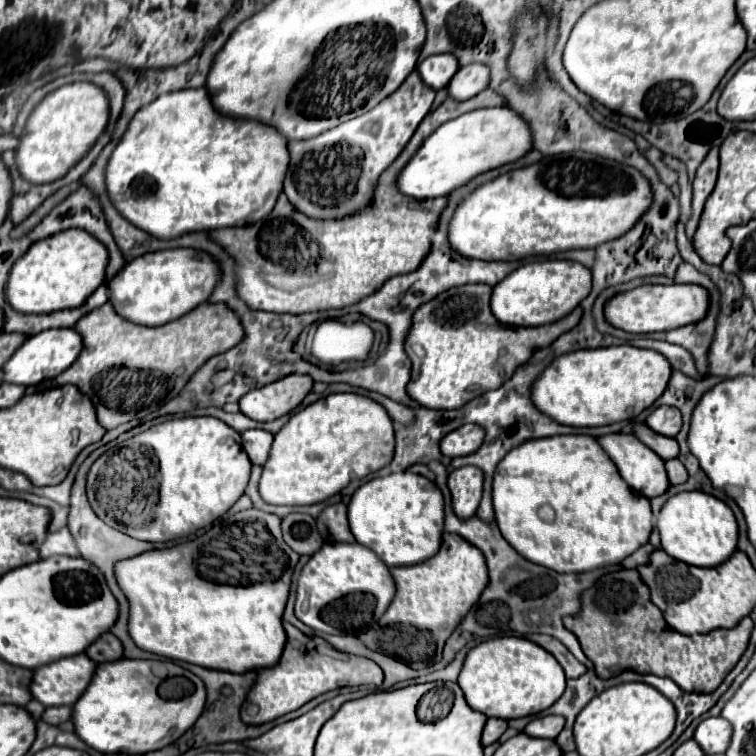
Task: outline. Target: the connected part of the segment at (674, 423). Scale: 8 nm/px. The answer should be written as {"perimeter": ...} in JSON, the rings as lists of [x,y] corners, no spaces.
{"perimeter":[[[660,405],[658,409],[654,409],[648,417],[646,417],[646,425],[666,437],[676,437],[676,433],[682,427],[682,417],[680,411],[670,407],[670,405]]]}

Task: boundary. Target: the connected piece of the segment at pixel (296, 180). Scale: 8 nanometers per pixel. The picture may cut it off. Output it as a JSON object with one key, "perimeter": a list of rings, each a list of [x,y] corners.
{"perimeter":[[[412,71],[400,89],[380,101],[372,111],[314,139],[290,141],[290,165],[284,179],[284,193],[290,203],[298,211],[320,219],[340,219],[366,207],[372,199],[376,179],[404,151],[422,119],[430,113],[434,95],[434,89],[420,81],[418,71]]]}

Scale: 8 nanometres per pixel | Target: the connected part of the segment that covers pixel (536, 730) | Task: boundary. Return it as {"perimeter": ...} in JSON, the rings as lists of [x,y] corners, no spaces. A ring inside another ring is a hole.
{"perimeter":[[[544,715],[534,721],[530,721],[524,729],[526,735],[530,737],[544,737],[544,739],[556,739],[558,733],[564,727],[564,719],[558,715]]]}

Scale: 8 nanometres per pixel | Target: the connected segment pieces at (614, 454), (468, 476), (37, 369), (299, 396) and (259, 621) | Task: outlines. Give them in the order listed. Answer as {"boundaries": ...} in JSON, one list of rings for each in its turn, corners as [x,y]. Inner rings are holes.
{"boundaries":[[[[614,433],[614,435],[604,435],[598,437],[600,447],[606,451],[606,455],[612,459],[612,463],[618,467],[622,479],[640,495],[652,499],[662,495],[668,489],[668,477],[666,477],[666,469],[664,469],[664,461],[654,455],[654,451],[650,451],[644,443],[638,443],[638,439],[634,439],[632,435],[626,433]]],[[[478,467],[454,469],[448,477],[448,489],[456,517],[464,521],[474,517],[482,495],[482,471],[478,471]]],[[[48,329],[38,335],[28,337],[22,347],[4,363],[4,383],[16,385],[38,385],[44,379],[54,379],[64,369],[68,369],[82,349],[82,337],[74,329]]],[[[288,375],[270,385],[248,391],[240,399],[240,411],[254,421],[274,421],[294,407],[308,395],[312,379],[308,375]]],[[[248,509],[216,523],[210,531],[188,543],[118,561],[114,565],[116,583],[130,603],[128,633],[144,651],[206,669],[246,673],[250,669],[272,667],[278,663],[286,643],[282,613],[298,559],[300,555],[286,547],[282,539],[280,519],[258,509]]]]}

